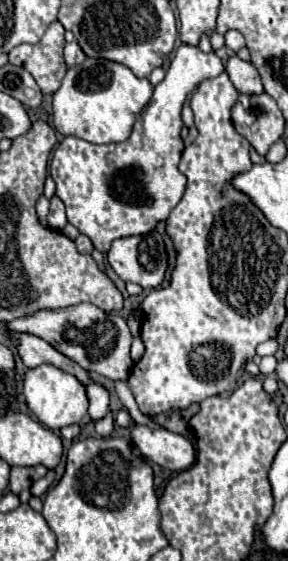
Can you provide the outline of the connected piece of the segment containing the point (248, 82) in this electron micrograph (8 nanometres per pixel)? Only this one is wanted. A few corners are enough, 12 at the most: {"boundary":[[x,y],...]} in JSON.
{"boundary":[[236,55],[226,73],[240,93],[264,93],[256,67]]}

